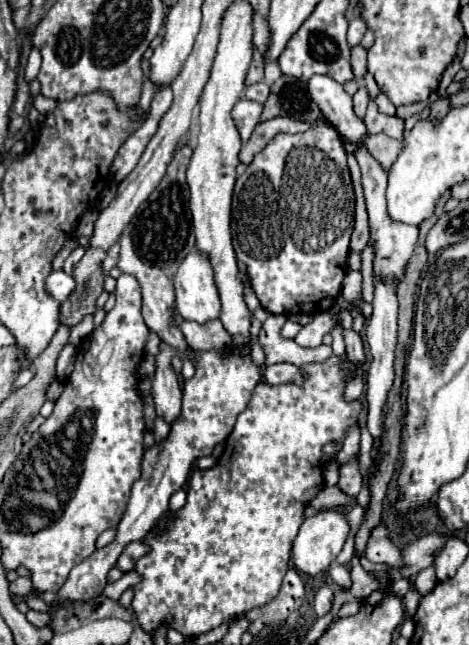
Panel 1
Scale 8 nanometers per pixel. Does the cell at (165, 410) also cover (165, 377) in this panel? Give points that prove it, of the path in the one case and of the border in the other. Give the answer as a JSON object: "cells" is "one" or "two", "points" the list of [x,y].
{"cells":"one","points":[[165,393]]}

